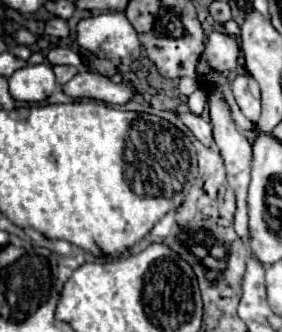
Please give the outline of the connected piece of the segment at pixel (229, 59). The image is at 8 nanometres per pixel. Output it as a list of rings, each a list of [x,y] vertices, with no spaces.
[[[212,31],[206,37],[204,51],[196,65],[196,71],[200,77],[206,77],[208,73],[228,75],[238,65],[238,53],[240,53],[238,41],[232,35],[222,31]]]

